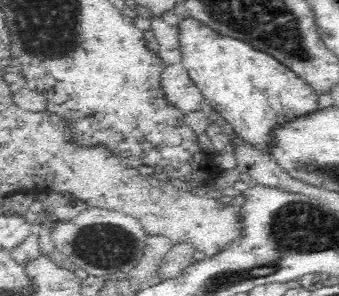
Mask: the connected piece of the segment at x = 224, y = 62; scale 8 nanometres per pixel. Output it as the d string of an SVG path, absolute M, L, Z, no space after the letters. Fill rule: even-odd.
M190 18L180 23L179 30L180 61L188 69L188 74L201 91L204 101L231 124L241 140L254 147L260 154L272 157L272 150L276 148L276 132L280 128L321 110L318 106L319 97L314 90L269 54L257 51L241 40L220 37L216 32L204 27L204 24Z

